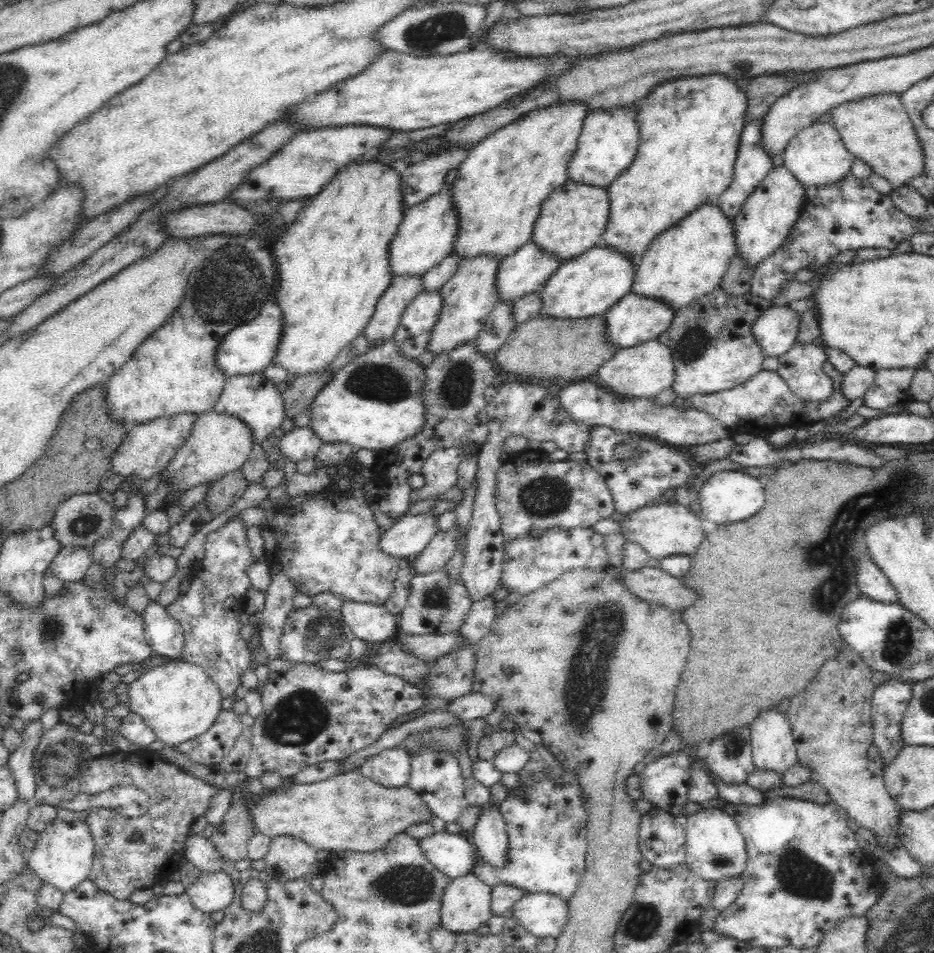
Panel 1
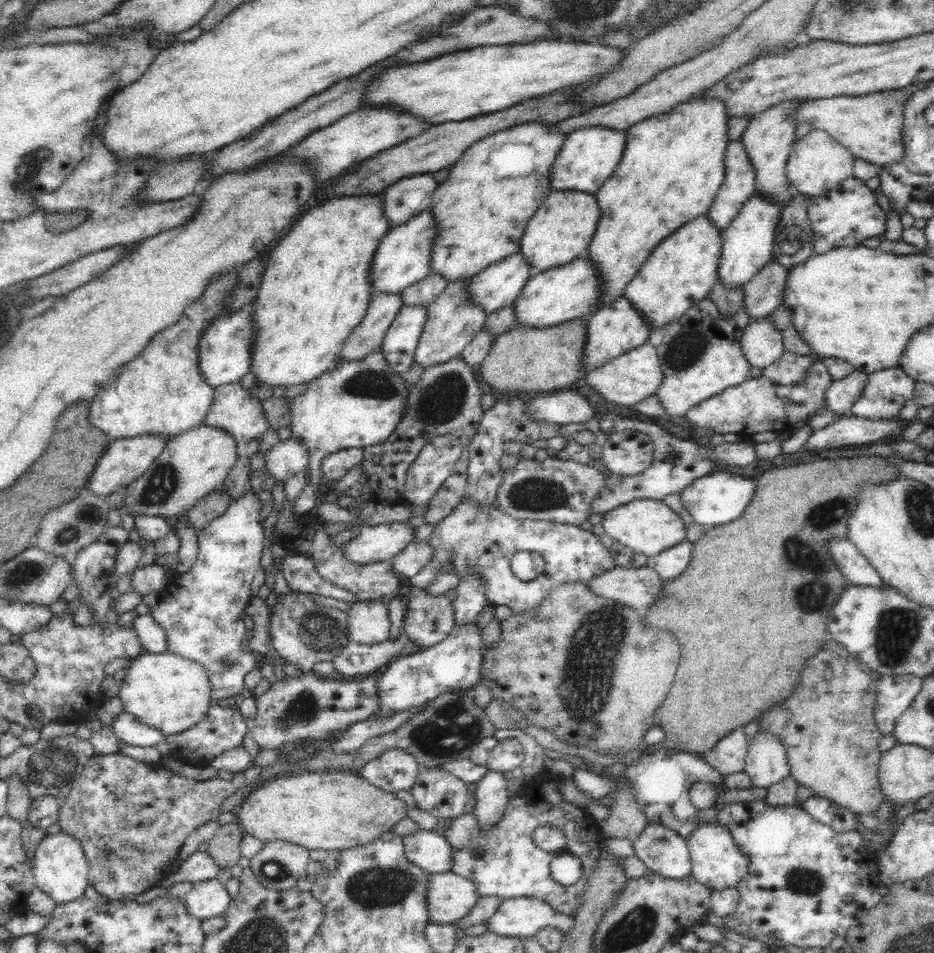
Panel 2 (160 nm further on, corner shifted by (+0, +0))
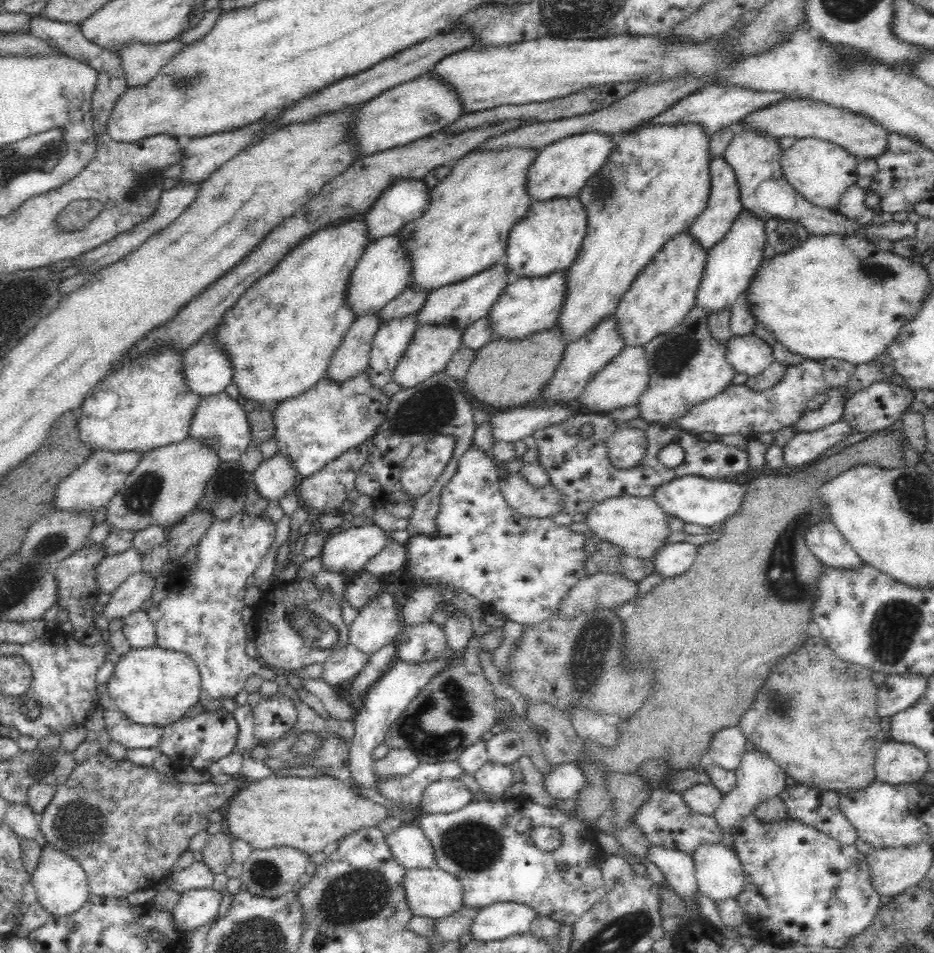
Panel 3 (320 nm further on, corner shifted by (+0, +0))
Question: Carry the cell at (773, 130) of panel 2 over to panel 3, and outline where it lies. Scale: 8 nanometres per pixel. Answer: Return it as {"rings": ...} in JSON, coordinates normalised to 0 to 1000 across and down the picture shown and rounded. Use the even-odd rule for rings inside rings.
{"rings":[[[789,135],[782,147],[779,155],[775,157],[775,169],[784,175],[790,192],[792,213],[794,221],[801,221],[805,226],[816,230],[834,229],[836,232],[857,233],[866,246],[894,246],[923,248],[930,253],[940,254],[943,251],[957,254],[968,250],[980,248],[981,236],[974,232],[931,233],[927,239],[924,235],[897,225],[891,220],[884,220],[866,213],[843,189],[837,182],[835,164],[837,156],[833,152],[833,146],[824,142],[818,142],[814,137],[794,137]]]}

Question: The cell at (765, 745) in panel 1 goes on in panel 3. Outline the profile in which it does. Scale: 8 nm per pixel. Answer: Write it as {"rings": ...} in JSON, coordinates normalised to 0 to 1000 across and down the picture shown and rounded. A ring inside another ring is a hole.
{"rings":[[[799,788],[796,795],[787,806],[788,823],[782,831],[774,833],[773,839],[763,852],[769,868],[775,875],[784,877],[788,864],[799,859],[808,851],[814,843],[833,834],[835,829],[839,829],[842,821],[840,810],[822,792],[816,788]]]}

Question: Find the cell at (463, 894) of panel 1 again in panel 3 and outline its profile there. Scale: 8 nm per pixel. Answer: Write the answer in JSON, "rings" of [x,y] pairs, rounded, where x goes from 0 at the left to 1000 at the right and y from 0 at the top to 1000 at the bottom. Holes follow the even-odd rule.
{"rings":[[[469,911],[435,912],[433,943],[441,959],[475,963],[495,953],[495,931],[488,919]]]}

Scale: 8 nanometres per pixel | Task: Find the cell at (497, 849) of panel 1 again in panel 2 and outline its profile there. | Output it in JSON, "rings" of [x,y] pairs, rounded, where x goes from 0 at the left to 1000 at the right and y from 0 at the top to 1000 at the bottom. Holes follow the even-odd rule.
{"rings":[[[520,808],[518,814],[510,821],[507,854],[514,869],[527,869],[527,865],[540,856],[544,846],[543,817],[537,810]]]}

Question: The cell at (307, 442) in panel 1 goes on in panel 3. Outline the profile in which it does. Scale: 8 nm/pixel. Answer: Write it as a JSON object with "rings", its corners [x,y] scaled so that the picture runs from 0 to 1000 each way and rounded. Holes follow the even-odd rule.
{"rings":[[[293,478],[279,485],[270,495],[271,508],[279,523],[299,527],[317,508],[318,494],[306,478]]]}

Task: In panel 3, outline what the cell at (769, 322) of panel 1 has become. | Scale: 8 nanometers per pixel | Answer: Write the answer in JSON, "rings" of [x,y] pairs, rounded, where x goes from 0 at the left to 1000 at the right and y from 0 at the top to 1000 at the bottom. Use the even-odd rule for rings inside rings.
{"rings":[[[806,349],[783,353],[775,360],[775,375],[790,392],[813,393],[829,379],[827,364]]]}

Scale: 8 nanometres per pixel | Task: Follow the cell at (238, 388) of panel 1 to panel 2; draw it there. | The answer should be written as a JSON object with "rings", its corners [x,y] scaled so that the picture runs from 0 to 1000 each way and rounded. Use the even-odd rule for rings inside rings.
{"rings":[[[256,401],[231,406],[227,424],[225,424],[216,445],[244,453],[244,456],[248,456],[248,461],[253,463],[254,478],[268,481],[277,474],[281,455],[287,451],[287,444],[281,433],[279,424],[281,421],[270,416],[267,408],[259,406]]]}

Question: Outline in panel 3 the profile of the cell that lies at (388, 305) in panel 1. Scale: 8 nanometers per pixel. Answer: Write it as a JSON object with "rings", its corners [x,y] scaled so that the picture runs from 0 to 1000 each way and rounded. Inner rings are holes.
{"rings":[[[403,328],[379,335],[366,360],[351,378],[347,398],[353,398],[355,402],[367,402],[392,389],[398,355],[408,339]]]}

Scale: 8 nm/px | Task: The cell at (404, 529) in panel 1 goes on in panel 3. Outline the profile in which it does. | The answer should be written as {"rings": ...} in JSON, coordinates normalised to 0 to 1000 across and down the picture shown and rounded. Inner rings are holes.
{"rings":[[[404,551],[368,553],[348,561],[343,579],[346,599],[381,601],[396,583],[407,579],[420,567]]]}

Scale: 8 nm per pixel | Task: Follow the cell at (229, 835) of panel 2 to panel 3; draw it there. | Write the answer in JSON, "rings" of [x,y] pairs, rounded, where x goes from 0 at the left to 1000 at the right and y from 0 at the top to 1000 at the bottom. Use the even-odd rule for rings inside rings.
{"rings":[[[234,873],[224,876],[221,886],[214,892],[216,903],[229,917],[236,917],[244,911],[248,905],[247,886],[249,877],[244,873]]]}

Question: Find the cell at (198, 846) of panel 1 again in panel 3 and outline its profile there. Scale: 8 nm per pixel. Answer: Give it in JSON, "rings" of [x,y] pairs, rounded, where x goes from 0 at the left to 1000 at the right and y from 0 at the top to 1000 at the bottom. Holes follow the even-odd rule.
{"rings":[[[208,903],[191,915],[183,915],[177,924],[184,935],[196,937],[208,933],[225,932],[229,918],[218,903]]]}

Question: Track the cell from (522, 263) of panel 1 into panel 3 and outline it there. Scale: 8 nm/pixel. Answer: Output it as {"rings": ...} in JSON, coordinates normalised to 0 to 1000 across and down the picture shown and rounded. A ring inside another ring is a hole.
{"rings":[[[530,277],[503,292],[490,295],[489,297],[478,299],[458,307],[456,315],[452,317],[450,325],[445,327],[445,342],[467,341],[475,343],[486,343],[488,345],[498,345],[509,336],[522,329],[527,319],[542,298],[548,295],[548,288],[539,277]]]}

